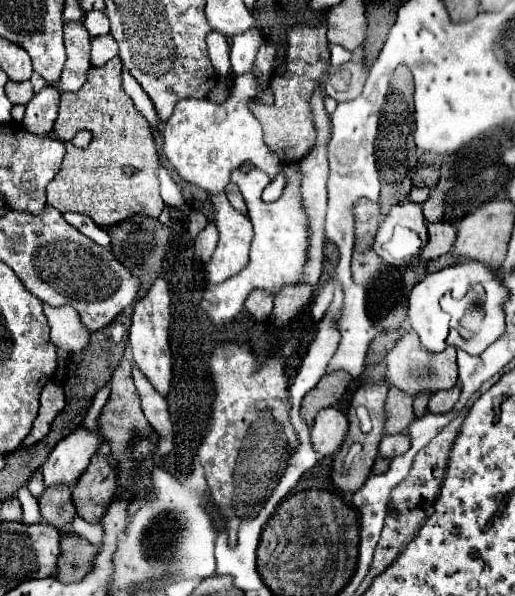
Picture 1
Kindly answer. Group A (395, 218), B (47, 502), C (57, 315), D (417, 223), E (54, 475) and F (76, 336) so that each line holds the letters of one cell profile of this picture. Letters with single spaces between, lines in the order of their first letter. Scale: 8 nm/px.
A D
B
C F
E

